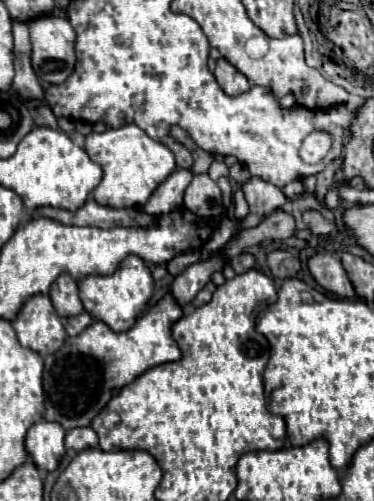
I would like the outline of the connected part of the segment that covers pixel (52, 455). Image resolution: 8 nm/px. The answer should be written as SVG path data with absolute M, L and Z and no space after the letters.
M40 421L30 427L26 435L26 449L34 463L44 471L54 471L64 455L66 429L54 421Z

